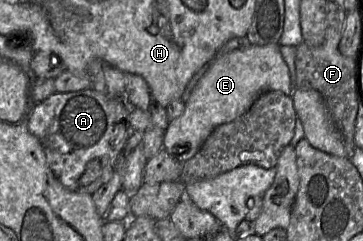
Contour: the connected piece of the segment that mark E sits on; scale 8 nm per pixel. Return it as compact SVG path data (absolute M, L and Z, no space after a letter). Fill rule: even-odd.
M279 43L234 50L205 65L208 70L192 90L182 115L170 121L164 133L162 148L182 164L199 151L216 127L244 115L261 94L267 91L292 94L289 68Z

